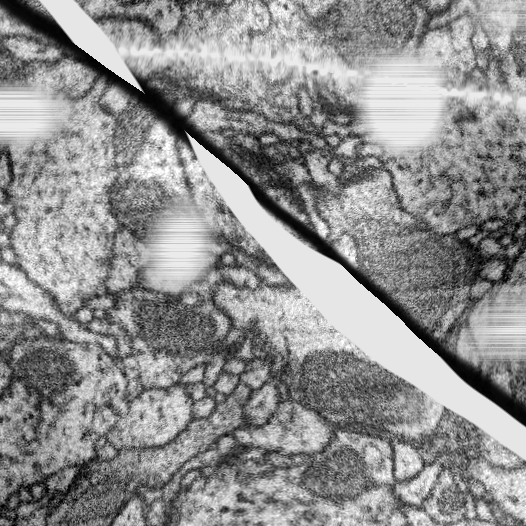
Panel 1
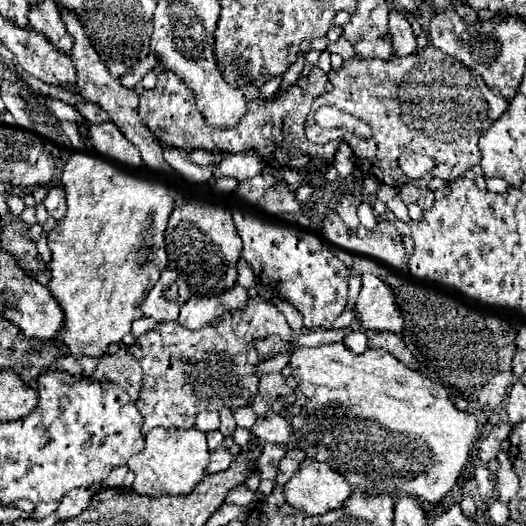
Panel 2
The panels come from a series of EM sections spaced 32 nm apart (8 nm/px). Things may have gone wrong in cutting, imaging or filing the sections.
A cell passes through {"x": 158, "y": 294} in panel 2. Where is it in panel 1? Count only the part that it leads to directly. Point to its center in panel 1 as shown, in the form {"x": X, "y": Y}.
{"x": 131, "y": 253}

